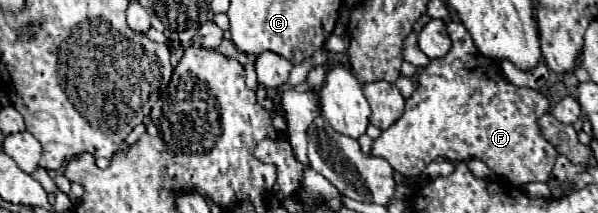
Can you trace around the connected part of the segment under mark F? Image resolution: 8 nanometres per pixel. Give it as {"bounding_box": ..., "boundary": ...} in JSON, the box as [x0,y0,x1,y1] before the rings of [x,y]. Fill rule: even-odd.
{"bounding_box":[370,20,558,186],"boundary":[[[452,20],[446,26],[452,38],[452,50],[444,58],[432,60],[430,66],[420,70],[416,92],[406,100],[406,112],[390,128],[382,130],[382,134],[372,142],[370,154],[388,160],[390,166],[402,176],[420,176],[436,156],[442,156],[452,162],[468,162],[468,158],[478,158],[488,164],[494,174],[506,176],[516,186],[546,182],[558,152],[540,134],[536,118],[548,112],[550,100],[532,88],[518,88],[508,84],[500,74],[498,62],[476,52],[468,30],[460,22]]]}

